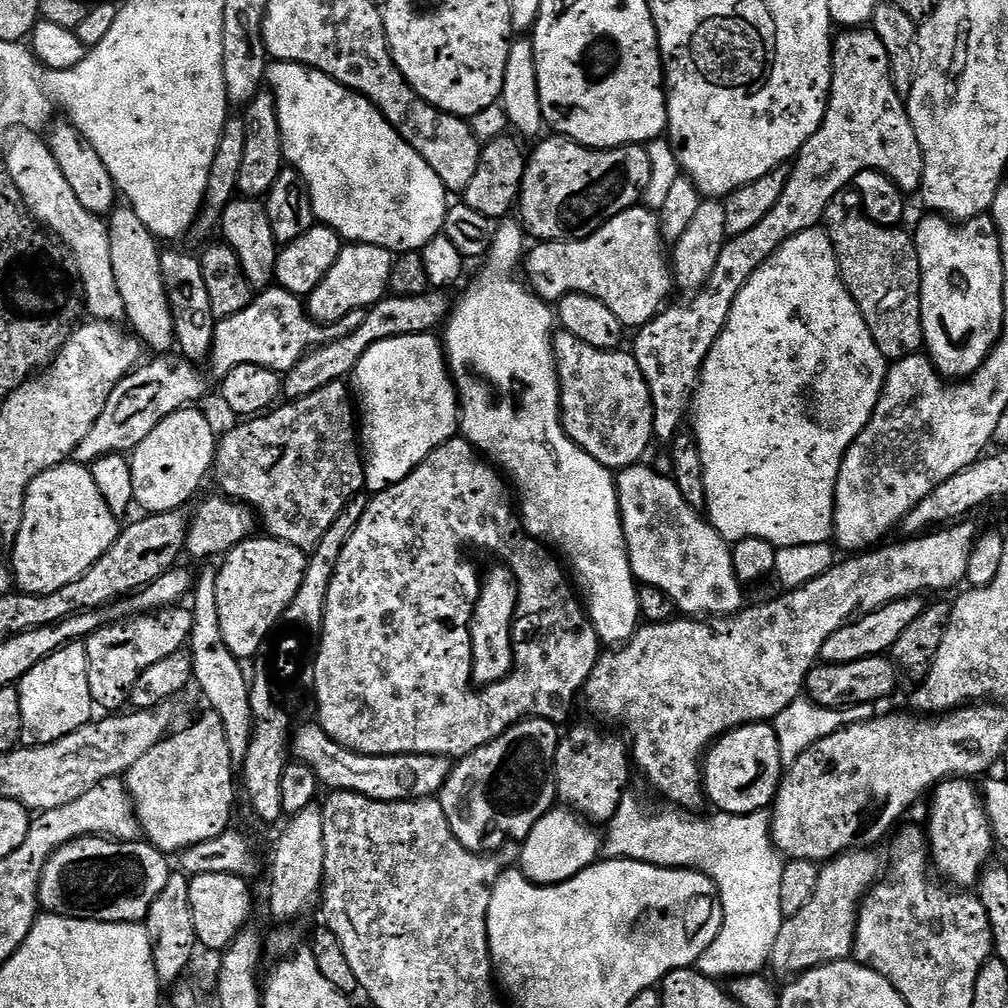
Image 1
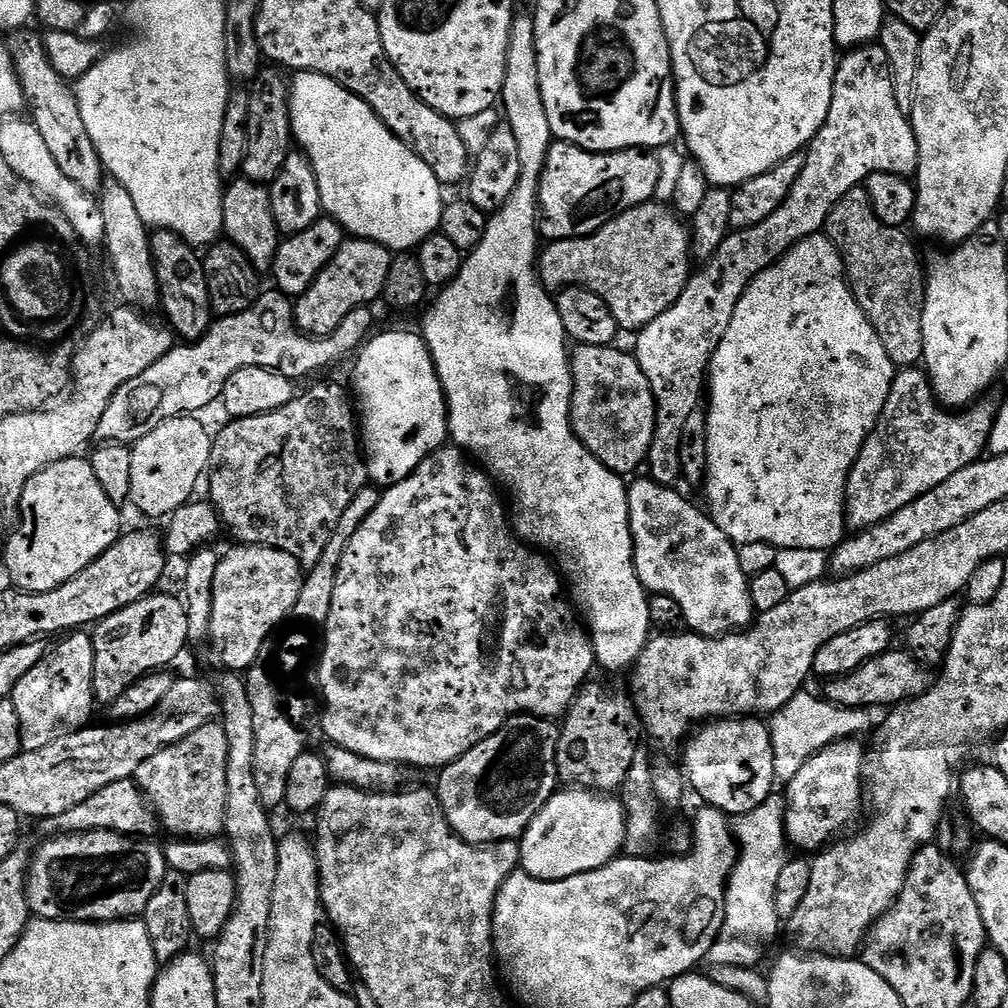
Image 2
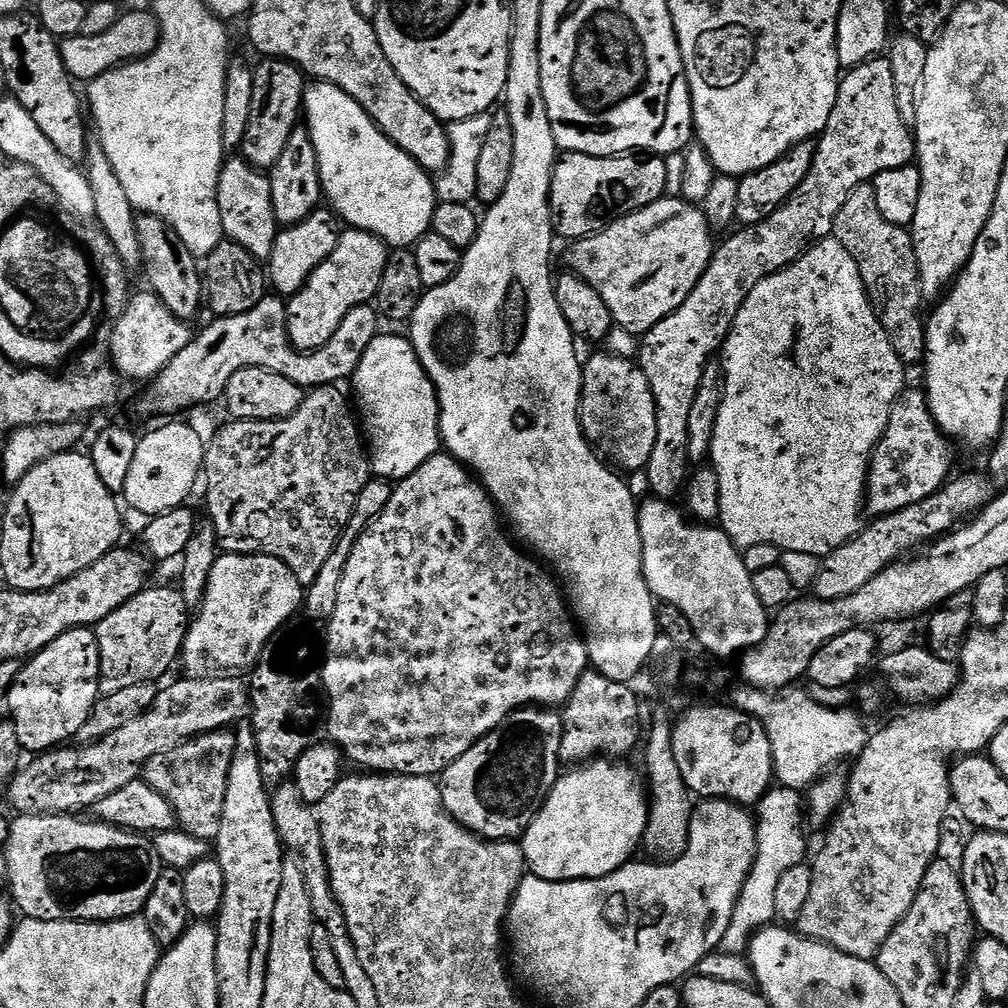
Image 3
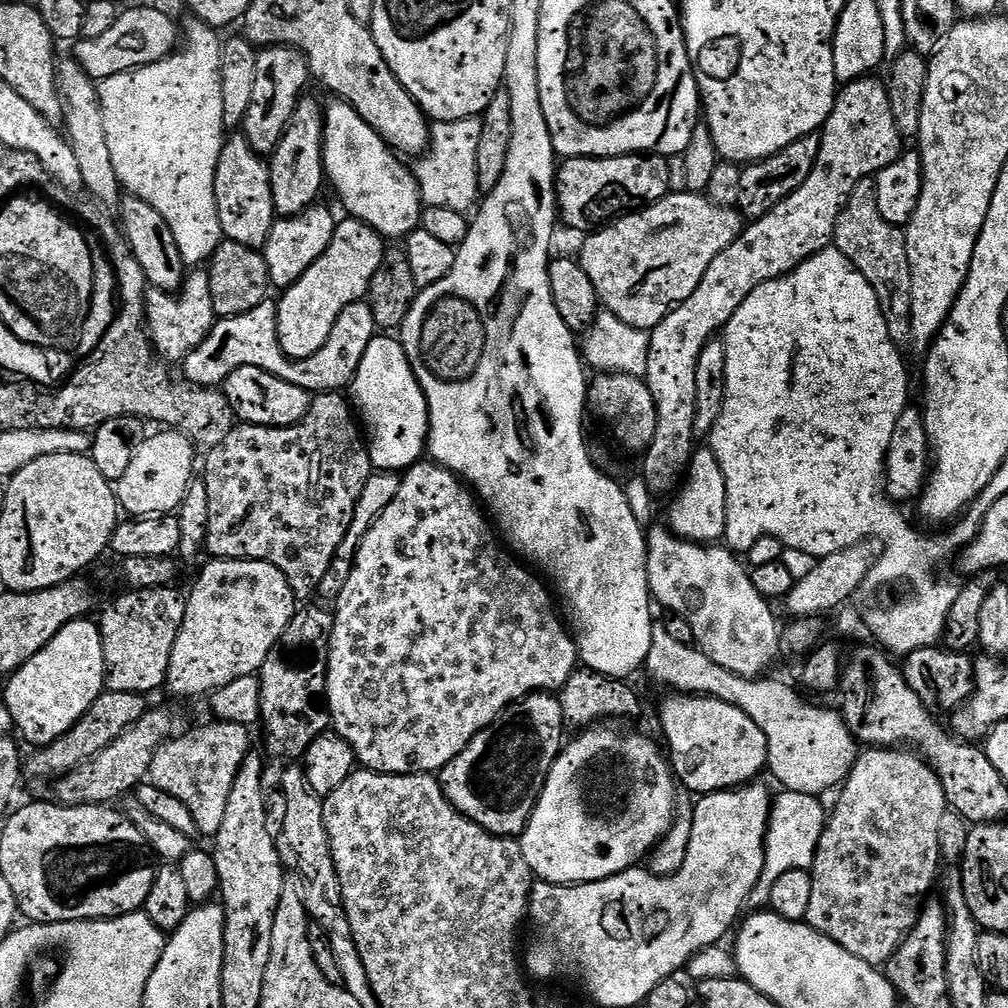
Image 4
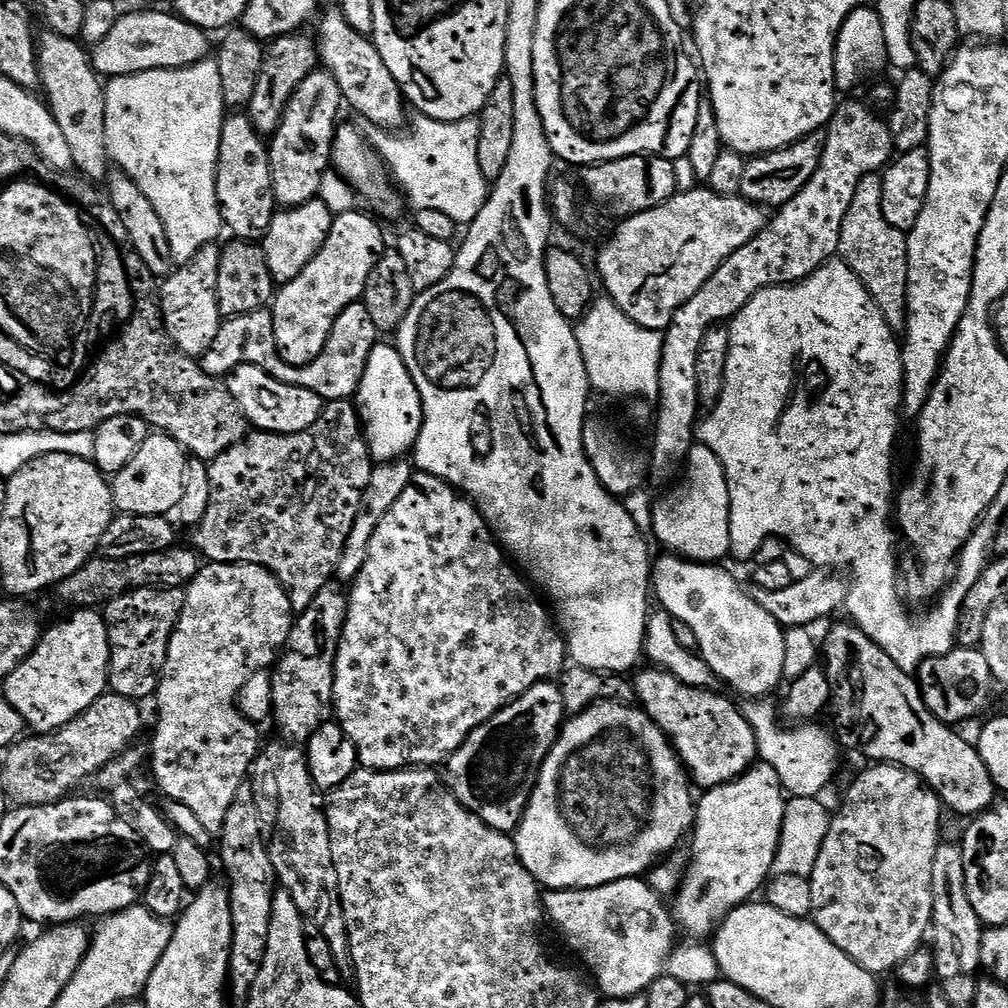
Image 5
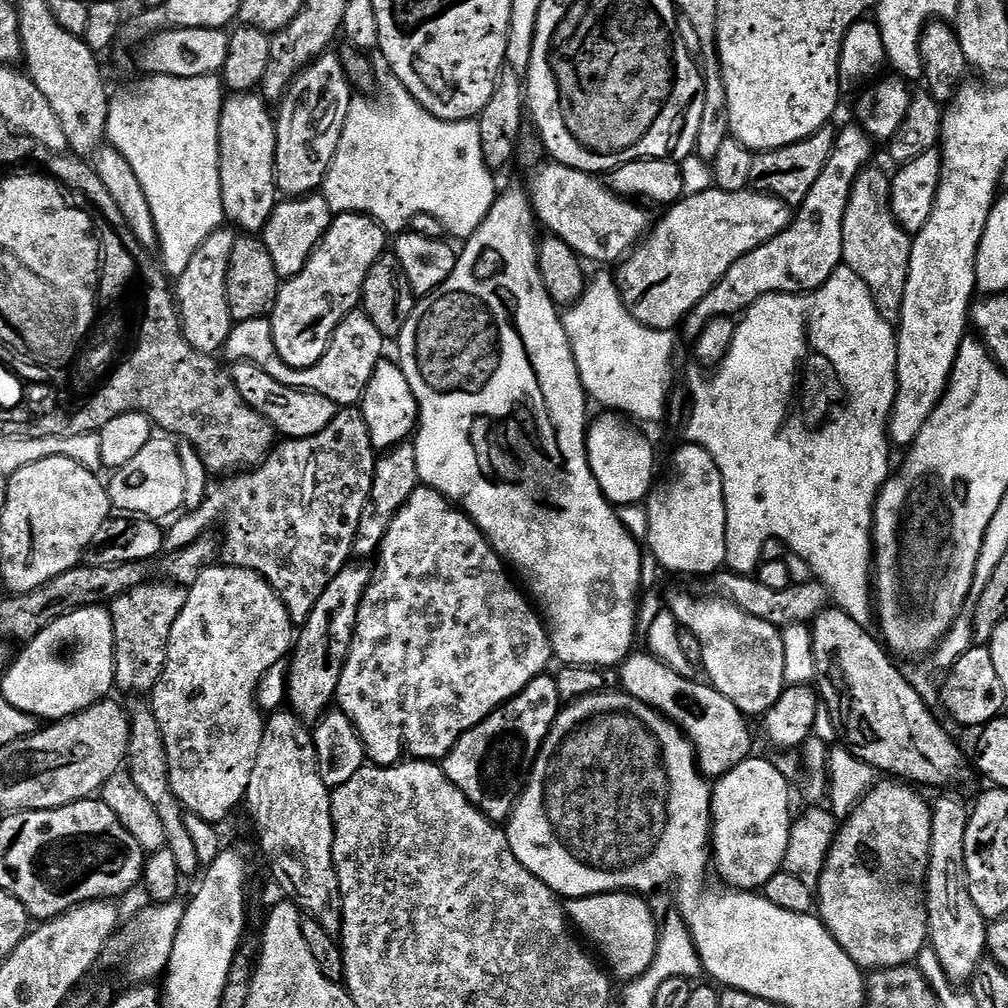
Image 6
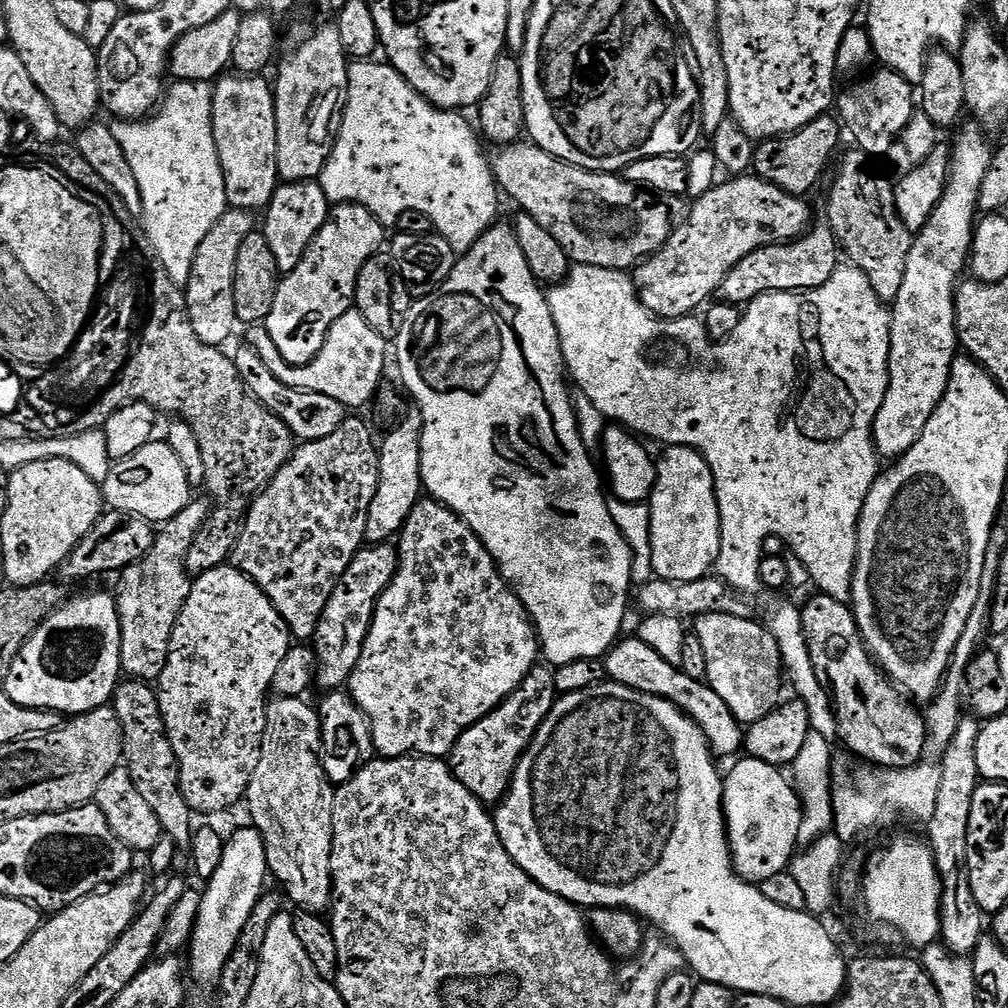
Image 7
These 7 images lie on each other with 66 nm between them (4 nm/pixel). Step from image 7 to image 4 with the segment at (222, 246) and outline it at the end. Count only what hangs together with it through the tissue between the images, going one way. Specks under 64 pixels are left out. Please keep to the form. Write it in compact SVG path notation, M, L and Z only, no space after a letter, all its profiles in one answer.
M192 270L185 275L184 287L179 294L163 292L149 287L144 294L146 328L152 347L165 362L182 362L205 338L212 333L212 325L218 317L214 314L214 302L210 302L210 278L207 271Z

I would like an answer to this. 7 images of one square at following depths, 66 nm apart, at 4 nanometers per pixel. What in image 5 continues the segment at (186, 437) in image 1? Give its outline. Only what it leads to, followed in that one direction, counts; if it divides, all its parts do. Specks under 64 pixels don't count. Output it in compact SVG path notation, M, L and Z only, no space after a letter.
M150 434L146 442L130 458L122 471L115 473L112 485L112 503L115 511L130 516L168 516L175 513L178 498L184 489L186 453L177 440L167 434Z

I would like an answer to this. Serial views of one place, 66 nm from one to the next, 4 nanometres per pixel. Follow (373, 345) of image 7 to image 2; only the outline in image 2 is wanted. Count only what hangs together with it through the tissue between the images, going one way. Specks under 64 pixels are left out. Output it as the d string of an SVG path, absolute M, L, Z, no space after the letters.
M279 290L261 291L260 297L242 314L221 316L213 323L200 340L195 342L180 342L166 353L150 370L142 370L138 378L130 378L110 398L106 406L106 414L102 414L102 422L98 422L96 440L100 442L115 442L118 444L133 445L136 441L146 438L150 430L154 430L164 420L175 416L200 414L203 408L208 408L212 403L219 401L224 394L224 383L243 368L269 368L280 372L294 382L300 382L303 376L312 376L319 368L327 366L331 360L340 360L343 356L351 357L373 335L371 307L350 310L346 318L342 318L342 326L328 336L315 338L304 335L296 326L294 319L294 304L289 297Z

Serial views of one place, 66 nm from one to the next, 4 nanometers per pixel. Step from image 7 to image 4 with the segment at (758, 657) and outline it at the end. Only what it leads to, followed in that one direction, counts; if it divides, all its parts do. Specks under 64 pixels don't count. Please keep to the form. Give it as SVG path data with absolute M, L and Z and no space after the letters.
M667 526L656 527L646 532L648 588L653 601L669 608L669 613L686 618L694 629L695 647L718 666L750 680L763 677L776 655L781 655L782 632L776 629L773 605L754 590L749 569L740 565L727 547L695 544L675 536Z

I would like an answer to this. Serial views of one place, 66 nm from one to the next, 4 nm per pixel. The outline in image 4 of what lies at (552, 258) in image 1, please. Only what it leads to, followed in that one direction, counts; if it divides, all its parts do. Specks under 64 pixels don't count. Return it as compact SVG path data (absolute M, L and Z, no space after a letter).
M687 190L673 192L663 196L657 204L629 212L585 235L578 259L590 282L594 282L594 290L598 290L598 298L607 311L626 322L626 326L651 330L698 290L698 282L702 282L702 274L706 274L710 262L714 262L726 246L733 244L745 227L745 217L736 208L718 206L704 194Z

